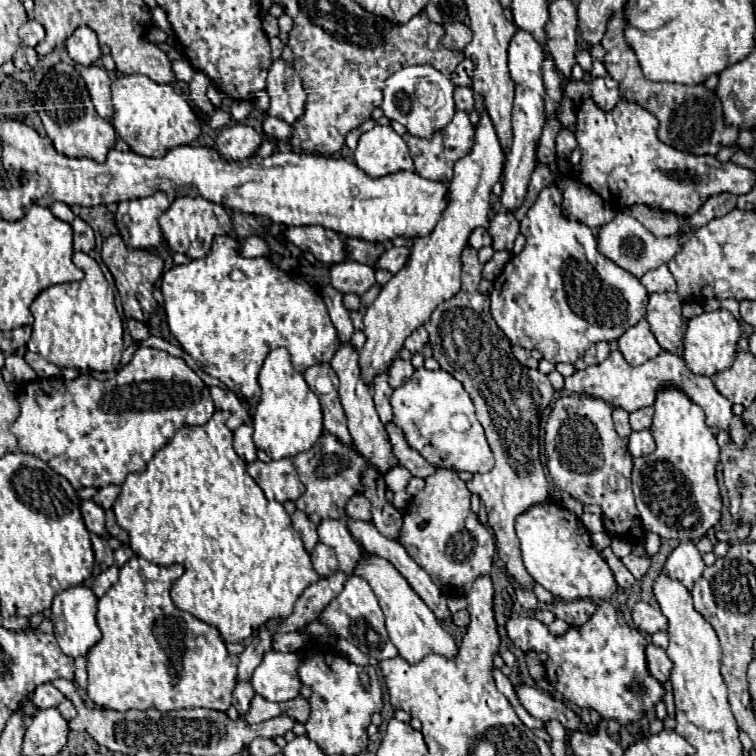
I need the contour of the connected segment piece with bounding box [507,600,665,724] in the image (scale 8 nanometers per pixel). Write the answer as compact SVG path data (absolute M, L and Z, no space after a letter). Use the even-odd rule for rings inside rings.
M607 600L599 602L597 614L585 626L573 626L563 636L551 636L547 626L531 616L507 620L507 634L521 650L547 652L547 680L563 694L565 700L579 708L595 710L605 720L631 724L645 716L657 702L663 700L663 684L651 676L645 658L647 640L637 628L631 628L623 614Z

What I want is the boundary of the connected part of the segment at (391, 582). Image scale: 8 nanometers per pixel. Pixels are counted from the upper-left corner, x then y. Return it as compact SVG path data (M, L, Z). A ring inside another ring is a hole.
M363 552L363 560L357 562L353 574L365 578L369 582L369 586L373 588L373 592L377 594L379 606L385 614L385 624L387 624L389 638L407 662L419 662L425 654L431 654L431 652L443 654L447 658L453 658L453 654L457 654L457 646L455 646L453 638L443 630L443 626L439 624L435 614L413 592L413 588L407 584L407 580L399 574L399 570L391 562Z

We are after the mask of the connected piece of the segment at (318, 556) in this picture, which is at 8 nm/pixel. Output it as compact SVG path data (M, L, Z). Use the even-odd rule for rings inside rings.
M321 542L313 548L313 552L311 552L311 562L313 562L315 572L317 572L321 578L327 578L327 576L331 576L331 574L335 574L335 572L339 570L335 552L333 552L329 546L321 544Z

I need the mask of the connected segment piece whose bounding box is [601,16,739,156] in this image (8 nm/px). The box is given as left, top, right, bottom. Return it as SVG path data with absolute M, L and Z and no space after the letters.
M611 16L607 24L607 32L601 40L601 46L605 48L603 64L609 76L619 82L621 96L649 110L659 120L659 130L657 130L659 140L675 150L697 154L697 156L701 154L715 156L723 146L735 146L739 130L735 126L725 126L719 98L711 94L703 84L685 86L685 84L667 84L667 82L647 80L639 68L637 56L623 40L623 30L625 30L623 16Z

